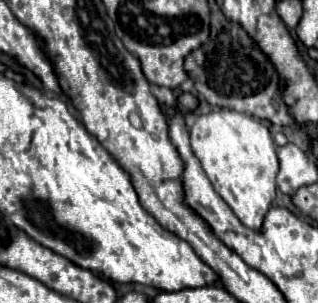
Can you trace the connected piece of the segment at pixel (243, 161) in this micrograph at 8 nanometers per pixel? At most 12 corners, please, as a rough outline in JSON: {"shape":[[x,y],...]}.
{"shape":[[222,108],[190,144],[222,200],[260,230],[276,194],[270,130]]}

